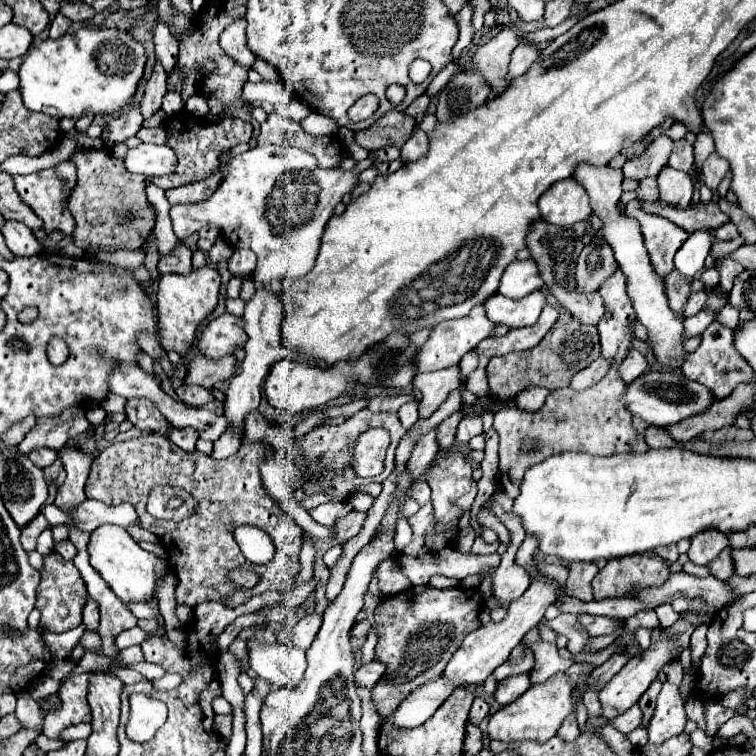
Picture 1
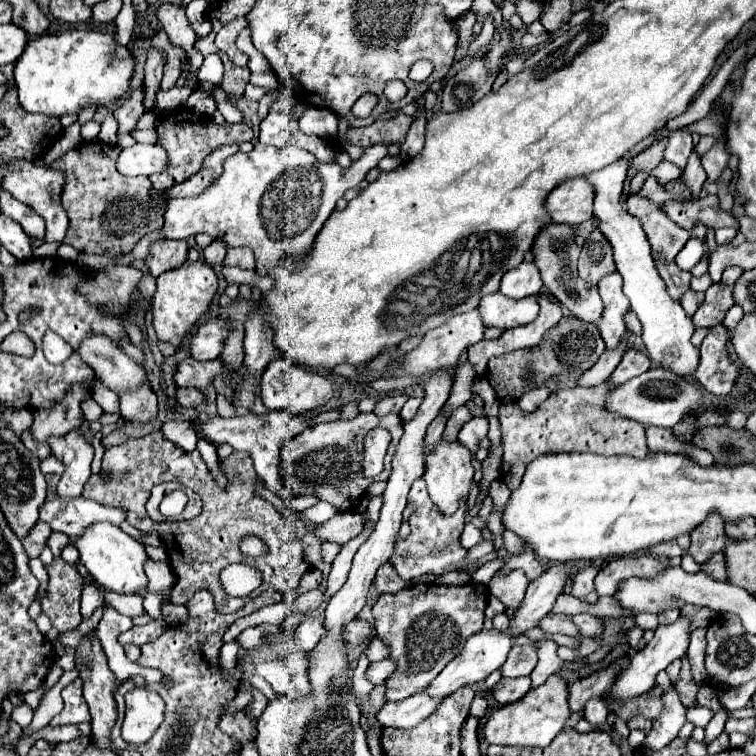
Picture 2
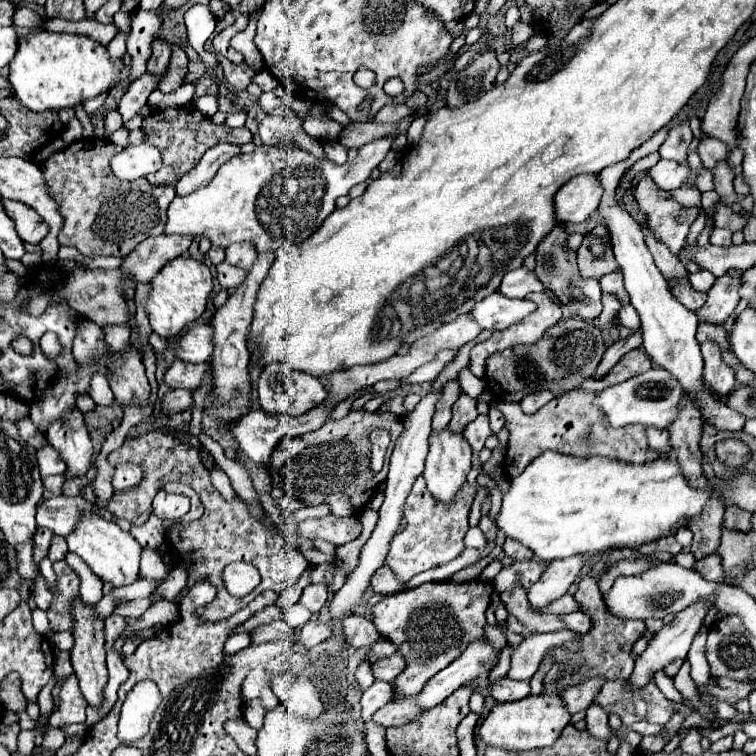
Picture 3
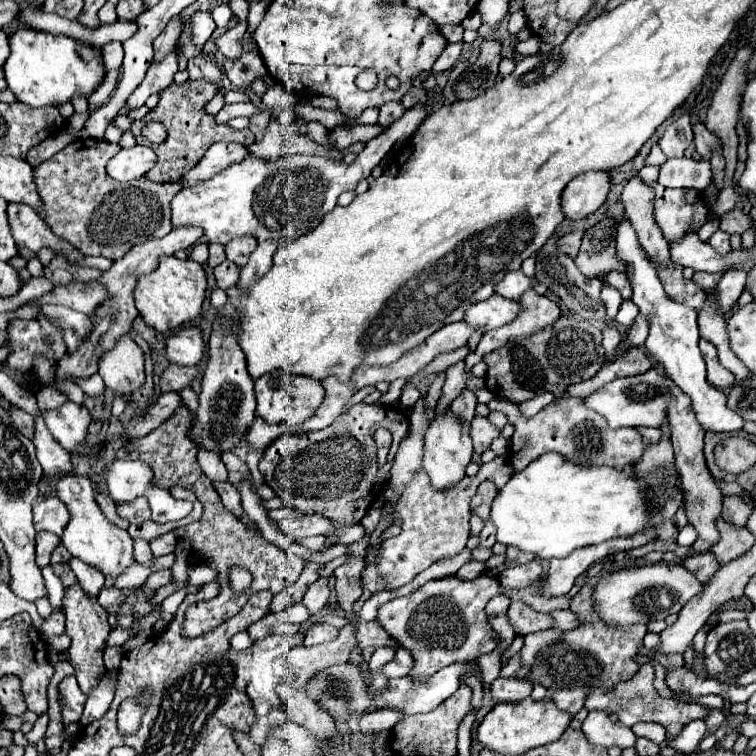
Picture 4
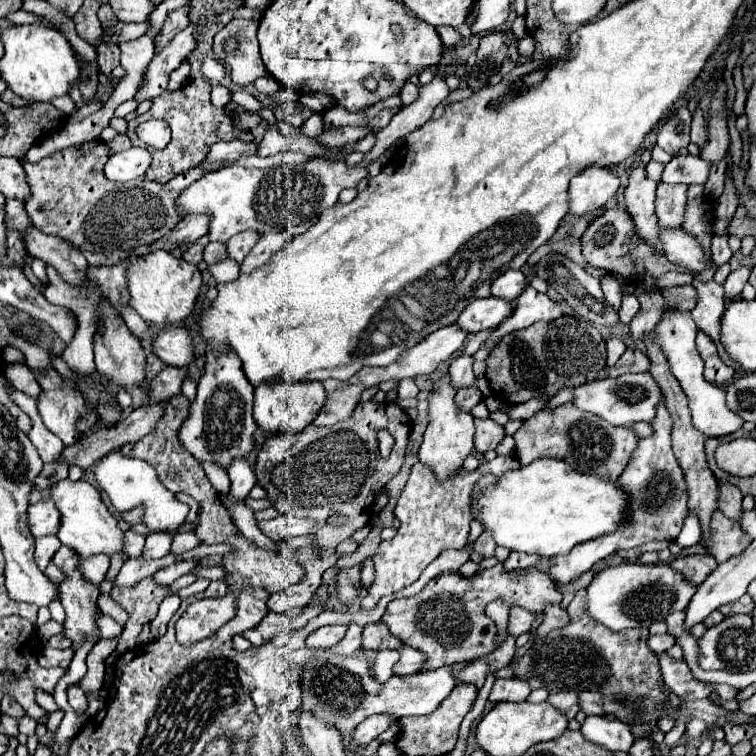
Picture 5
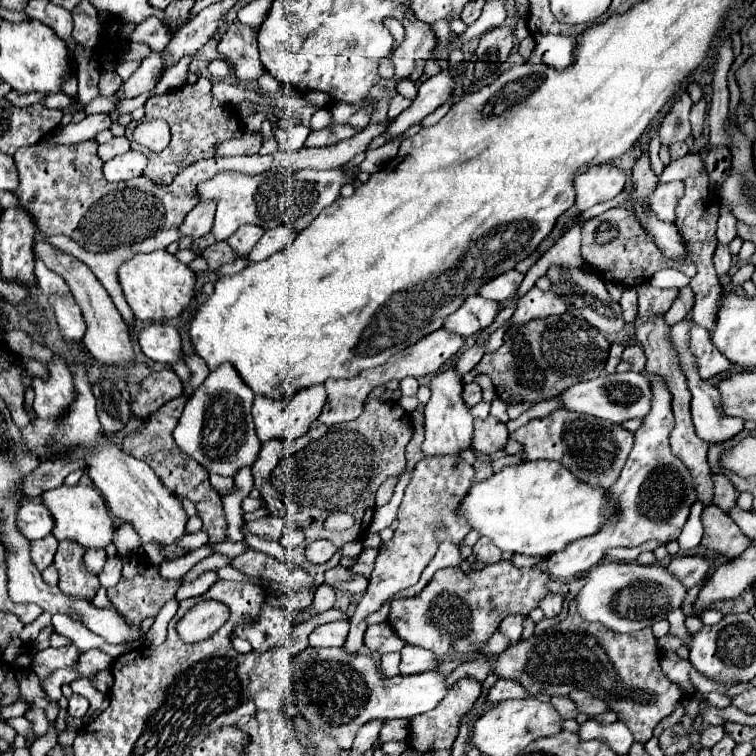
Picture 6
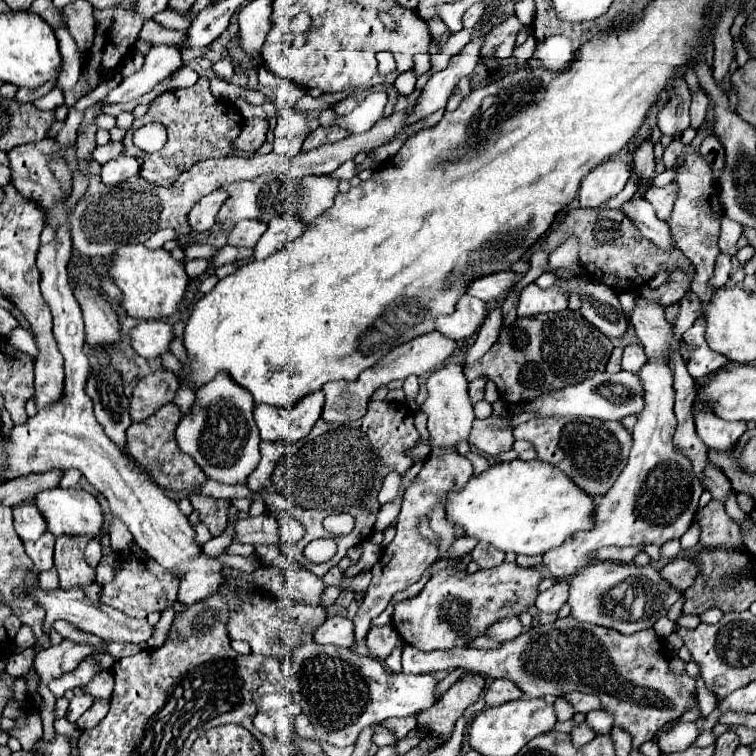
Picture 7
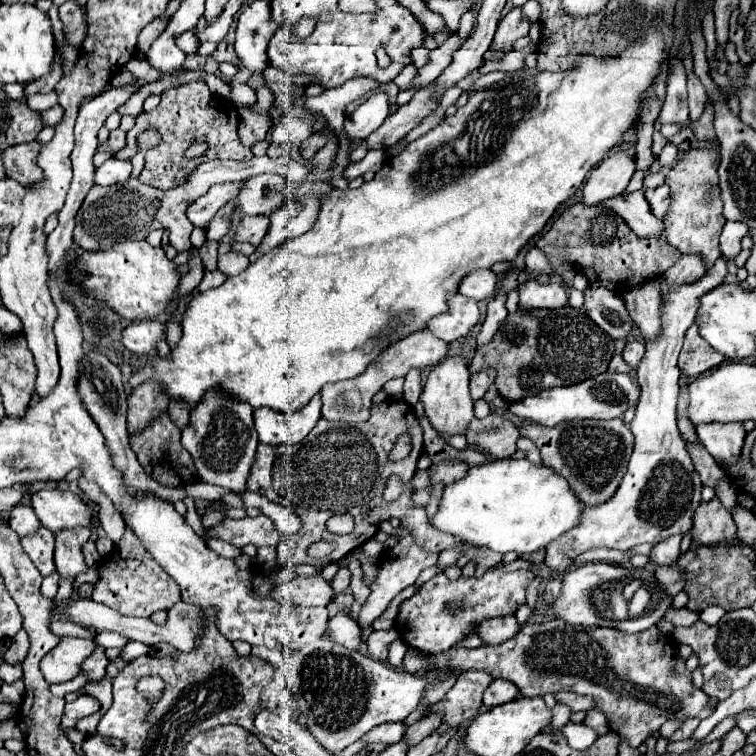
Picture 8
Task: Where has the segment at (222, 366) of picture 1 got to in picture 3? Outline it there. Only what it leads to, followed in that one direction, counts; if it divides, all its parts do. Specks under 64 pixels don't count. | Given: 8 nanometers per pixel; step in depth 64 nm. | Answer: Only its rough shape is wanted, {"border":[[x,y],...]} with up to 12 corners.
{"border":[[176,360],[166,372],[172,388],[194,390],[210,364]]}

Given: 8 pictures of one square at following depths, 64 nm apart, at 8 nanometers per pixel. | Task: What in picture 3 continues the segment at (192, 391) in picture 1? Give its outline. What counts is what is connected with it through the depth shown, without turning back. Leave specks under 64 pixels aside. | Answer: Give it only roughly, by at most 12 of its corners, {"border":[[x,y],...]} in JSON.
{"border":[[172,390],[164,396],[168,412],[192,408],[190,390]]}

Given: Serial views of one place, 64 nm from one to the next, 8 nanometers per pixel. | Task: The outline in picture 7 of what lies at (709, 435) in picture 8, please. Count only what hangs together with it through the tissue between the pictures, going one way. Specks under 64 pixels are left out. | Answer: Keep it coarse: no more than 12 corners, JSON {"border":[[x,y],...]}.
{"border":[[698,410],[698,436],[712,450],[732,448],[746,422],[726,422]]}

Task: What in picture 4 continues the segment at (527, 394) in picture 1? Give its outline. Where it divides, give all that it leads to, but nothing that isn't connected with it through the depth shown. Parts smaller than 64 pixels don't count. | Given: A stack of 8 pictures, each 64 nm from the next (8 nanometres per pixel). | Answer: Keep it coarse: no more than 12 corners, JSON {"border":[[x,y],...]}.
{"border":[[536,394],[518,404],[522,414],[534,416],[554,400],[554,394]]}

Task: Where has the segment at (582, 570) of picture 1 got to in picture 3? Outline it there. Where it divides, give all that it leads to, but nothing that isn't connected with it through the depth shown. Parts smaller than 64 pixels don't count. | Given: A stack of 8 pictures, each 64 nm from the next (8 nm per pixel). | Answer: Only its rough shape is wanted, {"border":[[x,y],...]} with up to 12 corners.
{"border":[[596,580],[574,594],[594,628],[582,650],[556,648],[544,682],[560,688],[594,676],[628,678],[644,622],[604,610]]}

